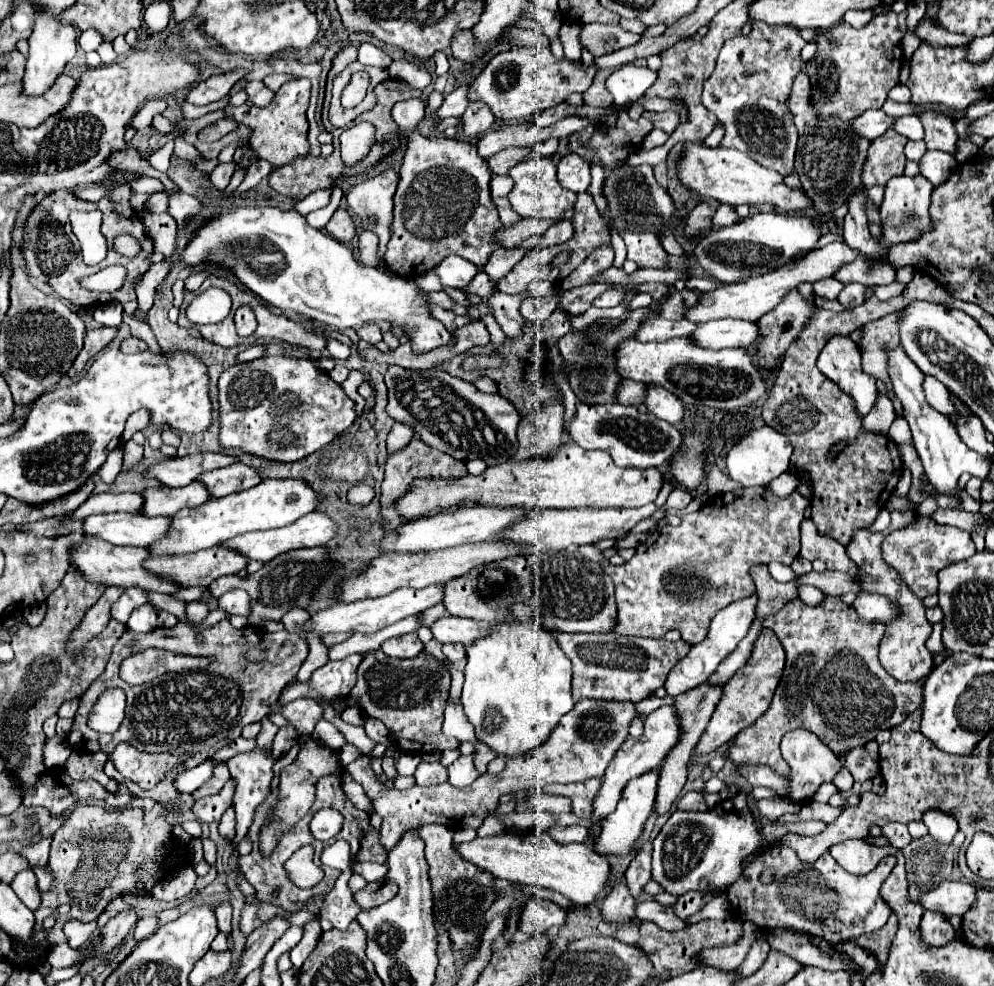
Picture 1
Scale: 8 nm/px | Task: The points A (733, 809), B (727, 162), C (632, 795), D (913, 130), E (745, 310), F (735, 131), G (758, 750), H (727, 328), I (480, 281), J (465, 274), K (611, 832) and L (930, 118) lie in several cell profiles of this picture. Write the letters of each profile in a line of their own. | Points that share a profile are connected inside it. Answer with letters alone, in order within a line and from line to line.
A
B
C K
D
E
F
G
H
I
J
L

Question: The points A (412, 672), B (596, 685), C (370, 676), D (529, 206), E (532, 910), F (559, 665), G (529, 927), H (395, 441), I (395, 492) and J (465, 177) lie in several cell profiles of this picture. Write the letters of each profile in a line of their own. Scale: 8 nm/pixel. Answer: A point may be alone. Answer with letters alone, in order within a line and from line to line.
A C
B
D
E G
F
H
I
J

